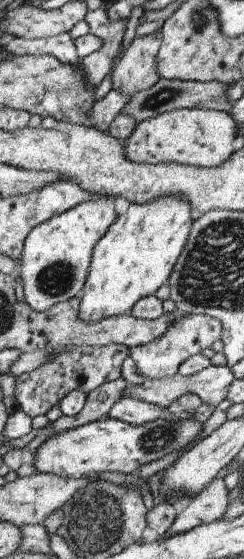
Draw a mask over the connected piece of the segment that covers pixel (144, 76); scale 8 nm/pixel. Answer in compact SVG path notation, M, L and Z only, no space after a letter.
M162 31L135 37L112 70L113 89L135 94L153 86L159 79L157 55Z

